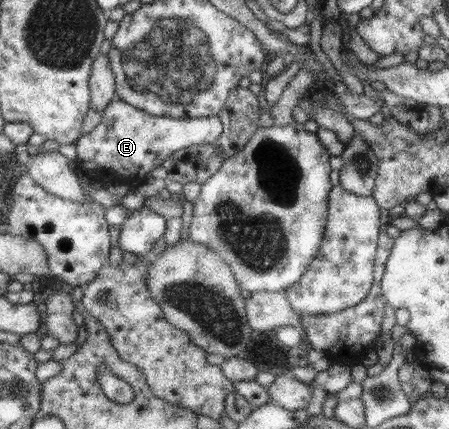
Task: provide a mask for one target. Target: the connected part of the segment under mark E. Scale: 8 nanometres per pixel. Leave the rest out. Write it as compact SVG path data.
M115 97L100 113L101 120L74 142L76 170L99 183L123 181L136 185L171 153L191 145L213 142L222 131L217 115L183 120L151 116Z

